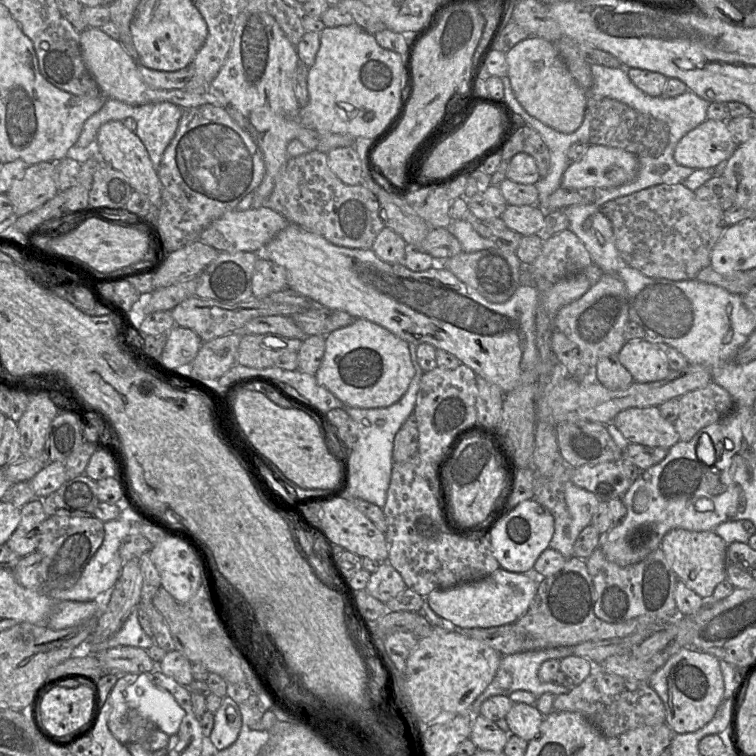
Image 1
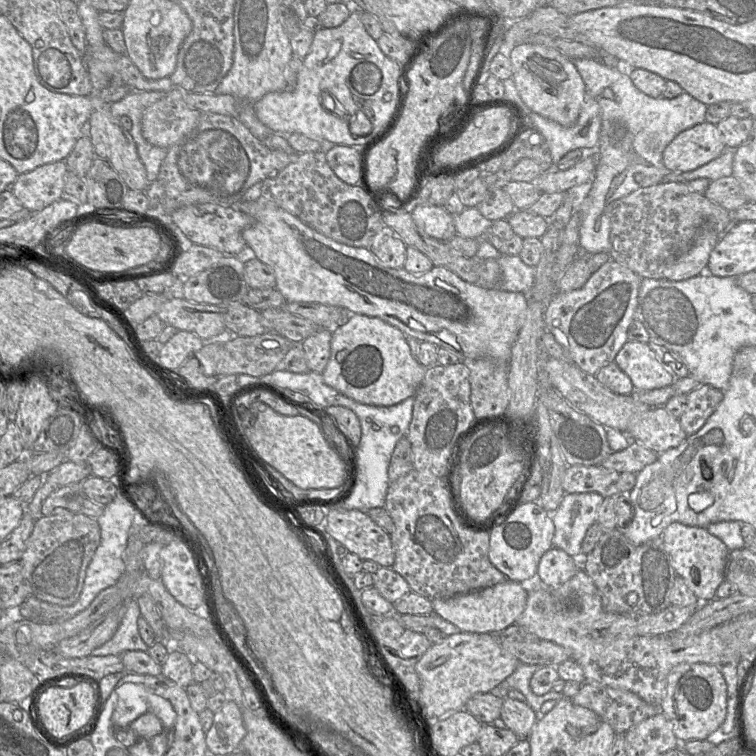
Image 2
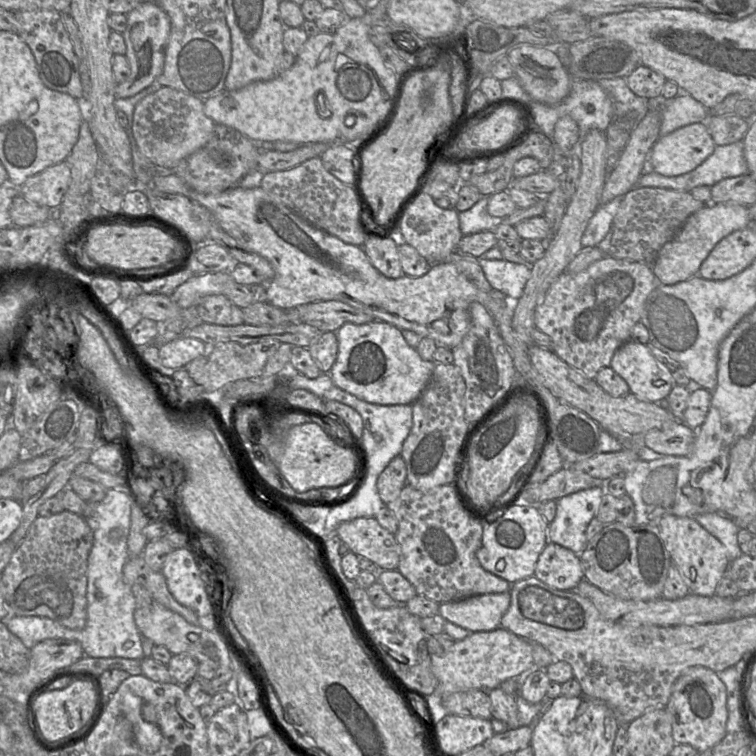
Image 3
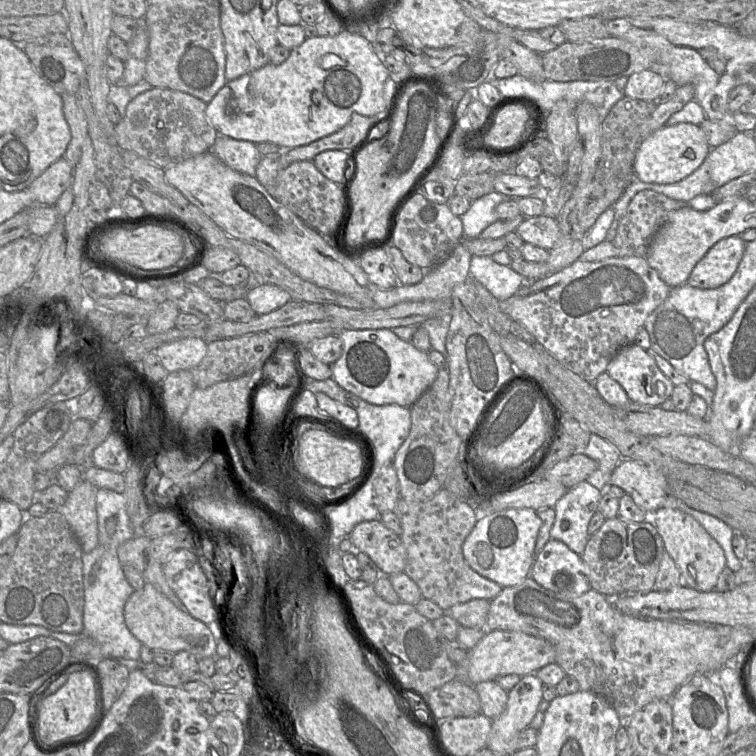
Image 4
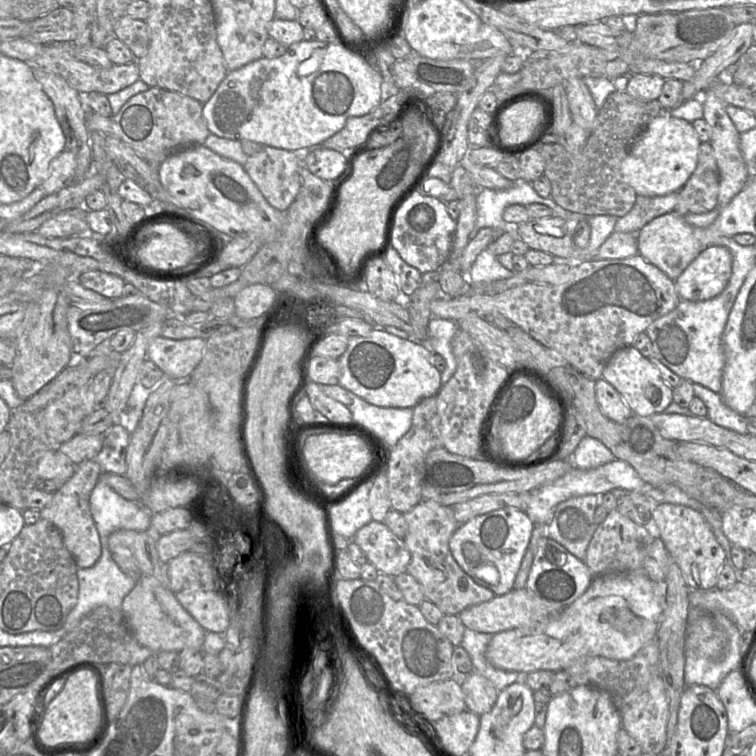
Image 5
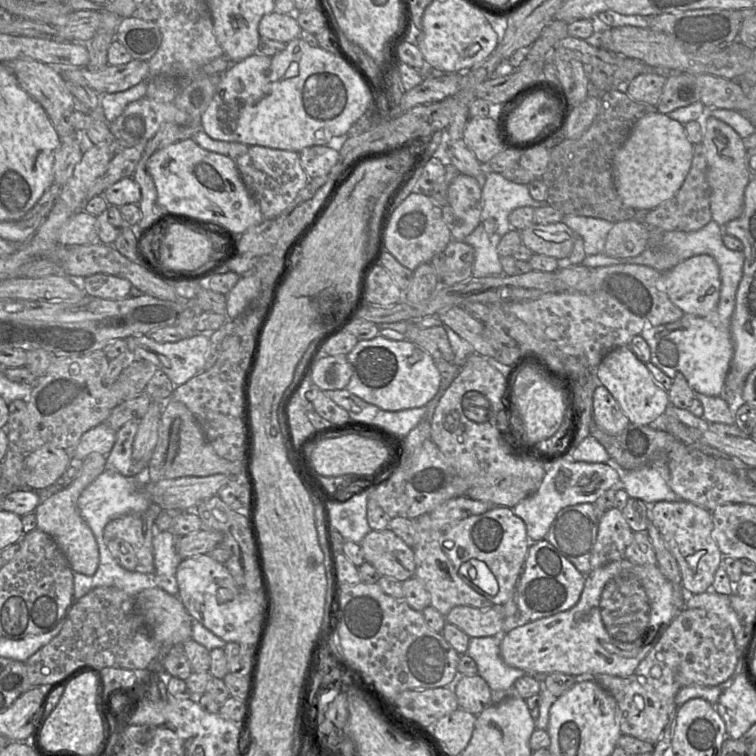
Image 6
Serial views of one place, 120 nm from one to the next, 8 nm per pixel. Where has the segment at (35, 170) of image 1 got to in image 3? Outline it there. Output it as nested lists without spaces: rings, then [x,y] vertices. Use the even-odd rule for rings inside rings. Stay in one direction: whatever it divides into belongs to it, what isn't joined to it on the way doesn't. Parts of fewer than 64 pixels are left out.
[[[62,161],[27,178],[19,188],[19,194],[40,206],[58,208],[70,181],[70,167]]]

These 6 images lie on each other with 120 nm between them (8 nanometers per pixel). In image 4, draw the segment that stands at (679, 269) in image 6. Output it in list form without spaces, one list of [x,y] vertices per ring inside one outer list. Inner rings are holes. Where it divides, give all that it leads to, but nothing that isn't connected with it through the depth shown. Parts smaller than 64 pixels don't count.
[[[730,236],[715,243],[691,271],[687,284],[700,289],[715,289],[727,283],[743,257],[745,241]]]

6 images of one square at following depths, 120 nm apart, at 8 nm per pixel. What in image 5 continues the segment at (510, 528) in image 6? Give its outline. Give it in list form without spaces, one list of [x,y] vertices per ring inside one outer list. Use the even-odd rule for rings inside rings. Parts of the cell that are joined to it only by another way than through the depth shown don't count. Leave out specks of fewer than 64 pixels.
[[[501,508],[460,525],[450,538],[449,548],[459,566],[476,583],[493,591],[495,596],[501,596],[513,589],[534,526],[525,511]]]

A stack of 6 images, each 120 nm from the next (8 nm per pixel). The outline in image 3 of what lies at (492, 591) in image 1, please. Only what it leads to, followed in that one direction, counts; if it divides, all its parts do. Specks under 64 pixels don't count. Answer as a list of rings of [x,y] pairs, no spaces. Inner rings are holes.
[[[509,591],[475,595],[440,604],[439,615],[471,633],[492,631],[500,627],[510,600]]]

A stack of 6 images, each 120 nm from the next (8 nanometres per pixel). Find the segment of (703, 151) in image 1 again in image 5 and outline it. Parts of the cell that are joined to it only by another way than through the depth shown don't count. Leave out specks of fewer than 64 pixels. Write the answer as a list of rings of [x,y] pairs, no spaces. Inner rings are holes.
[[[663,111],[648,123],[633,142],[621,163],[622,179],[638,196],[654,197],[677,192],[696,168],[700,144],[690,122]]]

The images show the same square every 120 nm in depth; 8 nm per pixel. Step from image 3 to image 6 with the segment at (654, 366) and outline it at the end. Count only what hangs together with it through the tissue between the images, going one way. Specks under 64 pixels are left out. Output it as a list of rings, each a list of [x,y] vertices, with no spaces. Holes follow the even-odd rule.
[[[620,346],[608,352],[596,369],[596,378],[598,384],[612,394],[633,424],[656,424],[670,404],[668,392],[654,380],[646,364],[628,346]]]

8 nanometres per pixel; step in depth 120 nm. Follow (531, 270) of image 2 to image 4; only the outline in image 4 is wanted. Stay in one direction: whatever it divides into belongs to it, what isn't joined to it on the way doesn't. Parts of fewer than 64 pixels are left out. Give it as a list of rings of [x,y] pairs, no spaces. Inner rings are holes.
[[[472,256],[469,272],[474,282],[483,285],[499,301],[511,297],[526,284],[526,279],[522,275],[512,270],[510,266],[498,264],[490,256]]]

